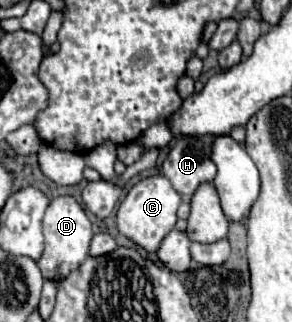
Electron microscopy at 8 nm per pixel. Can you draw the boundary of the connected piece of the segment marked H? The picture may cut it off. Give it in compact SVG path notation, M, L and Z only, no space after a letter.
M179 136L161 164L163 176L185 196L191 196L201 182L213 182L215 164L209 158L211 144L199 136Z

